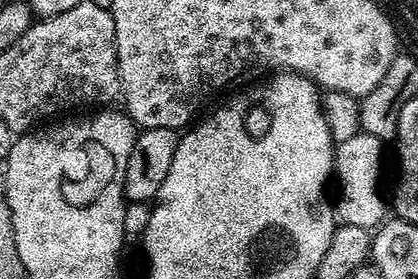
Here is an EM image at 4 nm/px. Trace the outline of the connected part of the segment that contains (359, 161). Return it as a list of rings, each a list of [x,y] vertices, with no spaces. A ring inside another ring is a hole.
[[[363,131],[358,132],[356,138],[348,138],[348,142],[336,145],[333,175],[336,177],[336,184],[338,180],[336,216],[341,223],[374,230],[387,219],[387,201],[385,204],[378,193],[378,183],[382,180],[382,148],[383,140]]]

